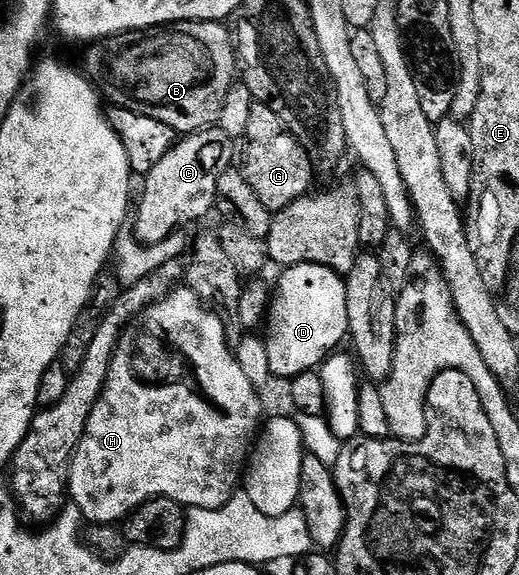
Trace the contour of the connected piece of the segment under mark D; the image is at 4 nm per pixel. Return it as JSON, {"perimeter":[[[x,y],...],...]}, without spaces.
{"perimeter":[[[299,263],[293,267],[283,268],[279,272],[280,284],[274,287],[270,306],[266,316],[266,357],[270,357],[270,369],[278,380],[290,381],[298,373],[317,370],[329,356],[335,352],[340,342],[345,342],[348,335],[348,318],[346,317],[346,279],[326,265]]]}

